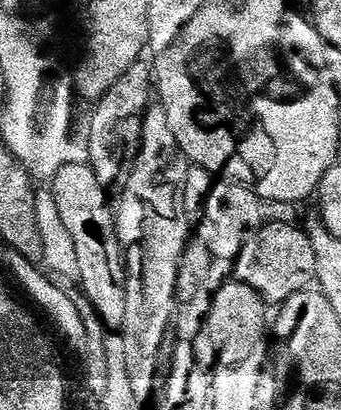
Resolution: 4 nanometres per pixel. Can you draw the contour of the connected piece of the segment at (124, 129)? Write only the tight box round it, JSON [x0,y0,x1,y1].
[84,62,152,188]

